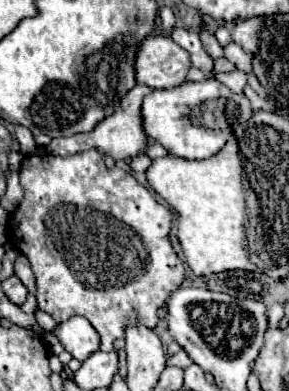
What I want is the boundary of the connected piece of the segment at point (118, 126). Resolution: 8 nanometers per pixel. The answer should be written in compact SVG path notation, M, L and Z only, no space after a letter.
M137 85L133 87L119 103L119 107L115 109L113 115L109 115L107 119L103 119L91 133L81 133L81 135L73 135L73 137L57 137L53 139L45 149L51 155L61 155L61 157L69 157L75 153L81 153L85 149L97 149L101 155L111 155L113 159L131 159L139 153L145 151L147 147L147 135L143 135L143 117L141 117L141 103L145 99L145 95L149 95L153 89L145 87L145 85Z

